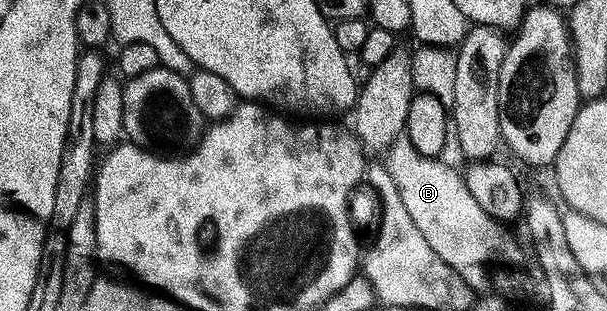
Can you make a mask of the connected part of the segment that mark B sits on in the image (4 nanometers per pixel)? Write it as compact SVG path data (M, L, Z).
M406 136L399 137L390 149L386 150L385 168L387 174L397 183L397 191L401 195L401 203L409 211L413 223L417 223L421 235L425 235L425 243L465 279L465 283L473 291L488 288L489 270L487 264L502 253L511 253L515 249L515 241L506 233L500 222L491 218L481 209L480 204L470 195L463 174L459 169L450 169L443 159L426 157L419 154L413 143Z

